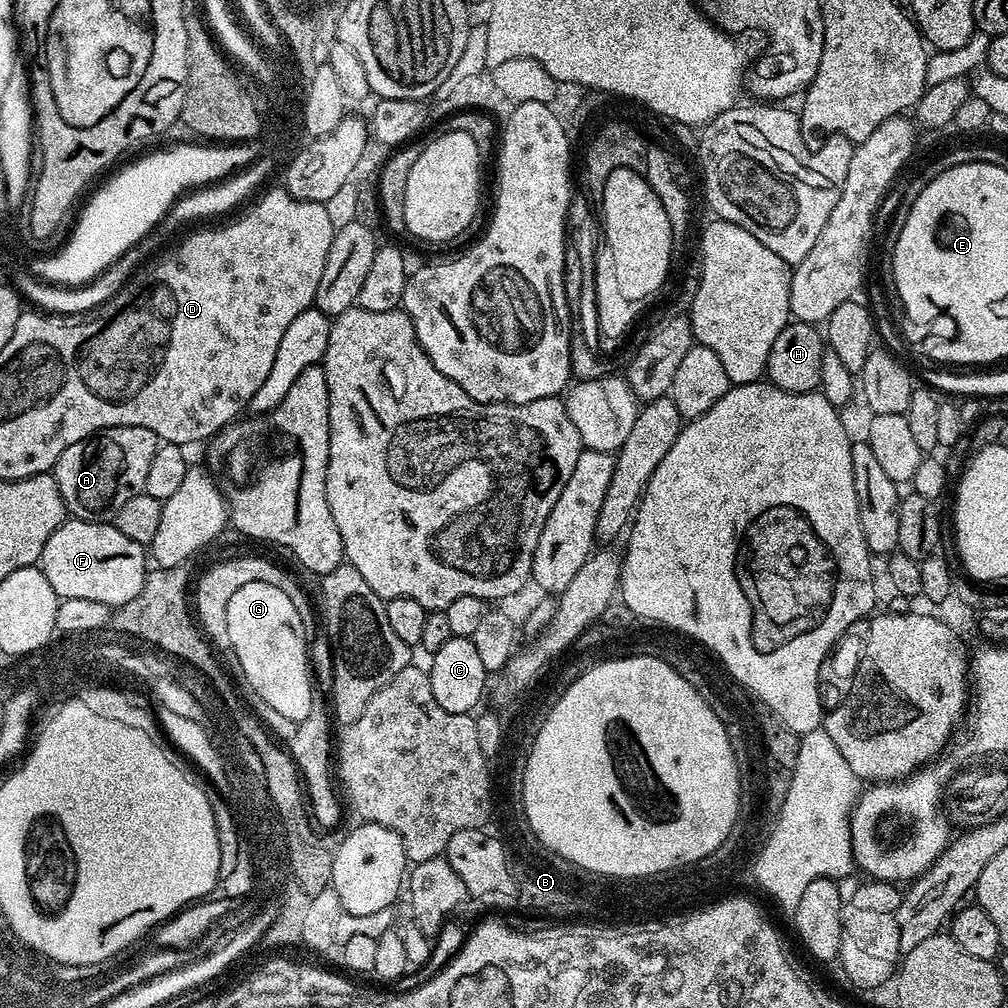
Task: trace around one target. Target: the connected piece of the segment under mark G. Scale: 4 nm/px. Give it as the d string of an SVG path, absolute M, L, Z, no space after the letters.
M250 582L230 598L230 606L226 606L226 630L230 634L231 650L240 663L239 675L244 675L259 703L270 707L275 715L297 722L304 720L310 714L314 687L308 669L310 635L294 608L292 597L282 594L278 586Z

